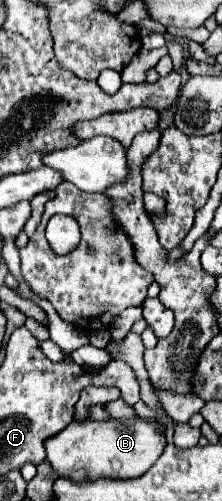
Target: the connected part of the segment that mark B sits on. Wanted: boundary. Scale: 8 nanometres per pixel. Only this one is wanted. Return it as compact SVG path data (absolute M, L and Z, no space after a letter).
M110 419L110 421L72 421L64 431L46 441L48 461L60 477L80 481L84 477L114 477L132 479L144 475L168 445L166 435L158 431L156 423L146 419Z

